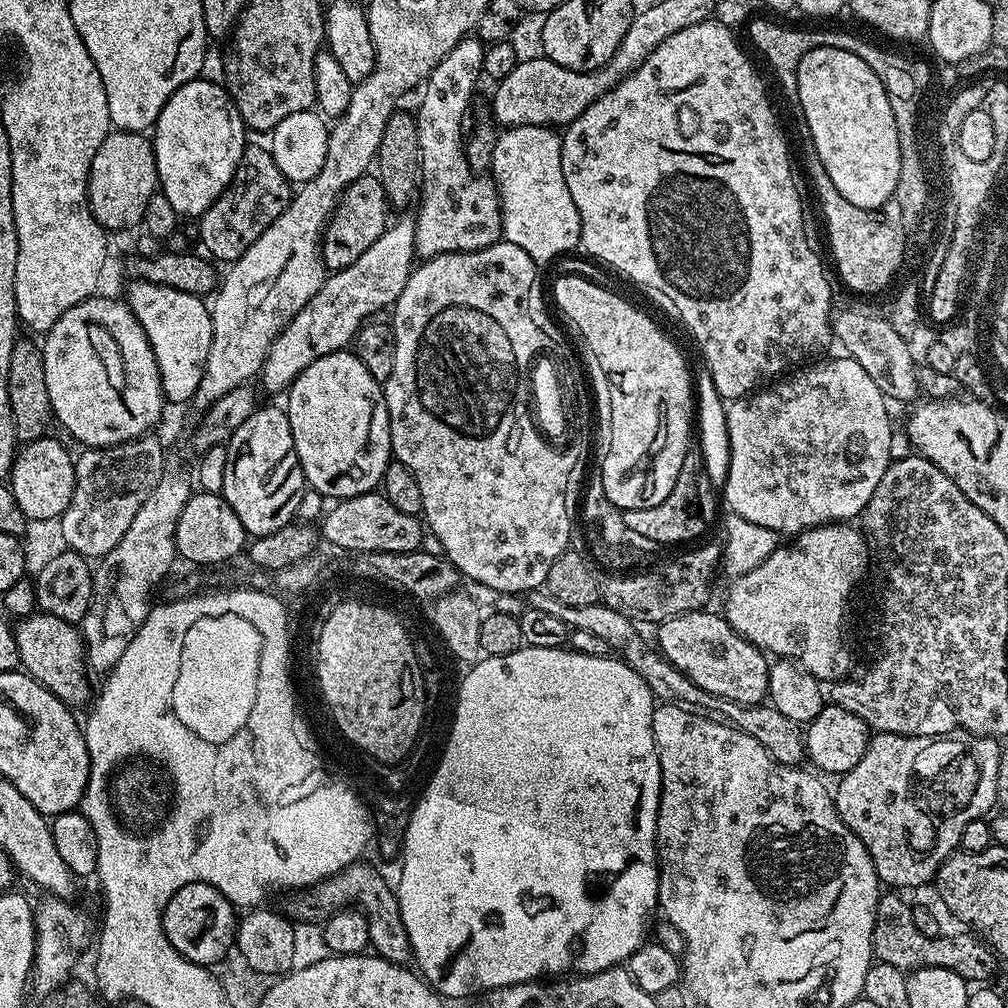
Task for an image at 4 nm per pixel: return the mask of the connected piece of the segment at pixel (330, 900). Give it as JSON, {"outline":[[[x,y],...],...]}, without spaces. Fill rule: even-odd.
{"outline":[[[364,863],[348,864],[338,874],[320,880],[310,888],[297,891],[296,900],[288,904],[287,915],[293,921],[305,920],[306,923],[312,924],[315,920],[328,920],[333,914],[343,912],[349,906],[358,906],[368,923],[371,951],[382,959],[389,960],[391,964],[411,965],[414,957],[410,938],[406,934],[406,926],[402,926],[402,910],[398,906],[393,885],[388,885],[387,878],[374,865]]]}

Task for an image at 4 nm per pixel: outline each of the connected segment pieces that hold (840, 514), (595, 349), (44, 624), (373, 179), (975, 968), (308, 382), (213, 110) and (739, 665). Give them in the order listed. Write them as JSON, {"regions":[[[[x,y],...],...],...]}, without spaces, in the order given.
{"regions":[[[[847,354],[839,355],[834,357],[833,360],[824,360],[821,364],[809,363],[804,366],[809,366],[809,368],[801,367],[796,370],[801,370],[801,372],[793,371],[791,374],[777,379],[771,386],[761,387],[759,390],[753,391],[747,396],[742,396],[739,400],[733,400],[727,405],[730,466],[728,467],[728,477],[722,489],[722,500],[723,503],[724,500],[728,503],[727,511],[731,515],[746,518],[746,522],[754,522],[757,526],[766,526],[766,530],[774,530],[781,537],[795,538],[800,533],[823,524],[855,521],[855,516],[857,519],[863,513],[874,494],[874,490],[878,490],[878,482],[882,482],[882,474],[886,474],[889,464],[893,461],[890,454],[890,440],[894,433],[894,427],[892,427],[891,418],[888,417],[890,404],[885,399],[882,390],[874,384],[873,379],[866,374],[865,370],[862,370],[862,366],[852,360],[851,356]]],[[[560,276],[552,284],[552,296],[556,299],[556,304],[560,307],[560,312],[580,331],[580,336],[584,339],[586,347],[592,351],[592,356],[596,359],[598,367],[604,371],[606,379],[612,383],[612,389],[608,392],[608,453],[604,456],[598,468],[598,474],[602,478],[602,486],[606,498],[614,507],[621,510],[638,510],[646,506],[658,506],[670,490],[674,490],[674,482],[678,482],[678,470],[682,470],[682,462],[686,454],[690,451],[688,435],[694,432],[694,376],[688,373],[688,364],[684,361],[684,356],[680,353],[680,348],[647,316],[644,312],[639,312],[628,300],[623,300],[616,292],[611,292],[608,288],[603,288],[600,284],[595,284],[592,280],[587,280],[584,276]]],[[[37,610],[30,616],[17,619],[14,631],[23,671],[73,709],[80,710],[84,703],[87,705],[93,699],[94,688],[92,692],[88,685],[90,669],[86,663],[84,637],[77,625]]],[[[376,174],[359,176],[340,196],[332,217],[324,226],[324,235],[320,242],[320,253],[324,259],[325,269],[329,273],[340,272],[350,262],[358,262],[390,223],[390,205],[384,193],[382,182]]],[[[896,892],[883,893],[876,907],[875,930],[872,935],[873,957],[883,964],[898,966],[900,971],[919,968],[948,968],[964,979],[982,984],[990,979],[1000,966],[999,957],[975,933],[960,930],[952,936],[928,935],[918,923],[915,911]]],[[[341,350],[310,362],[310,366],[298,374],[288,389],[286,399],[290,430],[294,434],[294,450],[304,471],[307,487],[333,501],[349,500],[381,487],[386,466],[394,460],[388,407],[381,381],[370,378],[370,370],[358,362],[355,352]]],[[[197,78],[186,82],[168,99],[166,106],[162,106],[158,114],[150,136],[156,159],[159,191],[166,194],[170,206],[174,206],[176,215],[180,218],[198,218],[223,194],[234,178],[234,170],[238,170],[238,162],[246,147],[246,129],[240,111],[236,109],[236,101],[228,95],[227,87],[223,83],[215,84],[212,80],[204,79]]],[[[708,611],[687,612],[678,618],[670,618],[666,623],[659,625],[655,629],[657,640],[655,643],[658,645],[658,651],[675,668],[682,670],[682,674],[686,674],[686,678],[690,678],[690,682],[694,682],[694,686],[698,686],[718,698],[730,698],[730,702],[738,702],[739,704],[765,703],[768,695],[769,657],[754,647],[746,638],[738,635],[719,611]]]]}

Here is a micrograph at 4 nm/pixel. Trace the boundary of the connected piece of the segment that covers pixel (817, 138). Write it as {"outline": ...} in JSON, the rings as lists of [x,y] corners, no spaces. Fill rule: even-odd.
{"outline":[[[815,48],[802,58],[798,66],[798,86],[794,93],[800,99],[800,112],[804,115],[804,124],[808,127],[811,147],[815,148],[822,166],[826,166],[826,174],[830,174],[830,182],[846,198],[846,202],[854,202],[854,206],[863,208],[880,208],[886,201],[893,199],[898,186],[900,156],[898,126],[895,125],[894,113],[890,110],[890,98],[886,89],[850,50],[837,48]]]}

